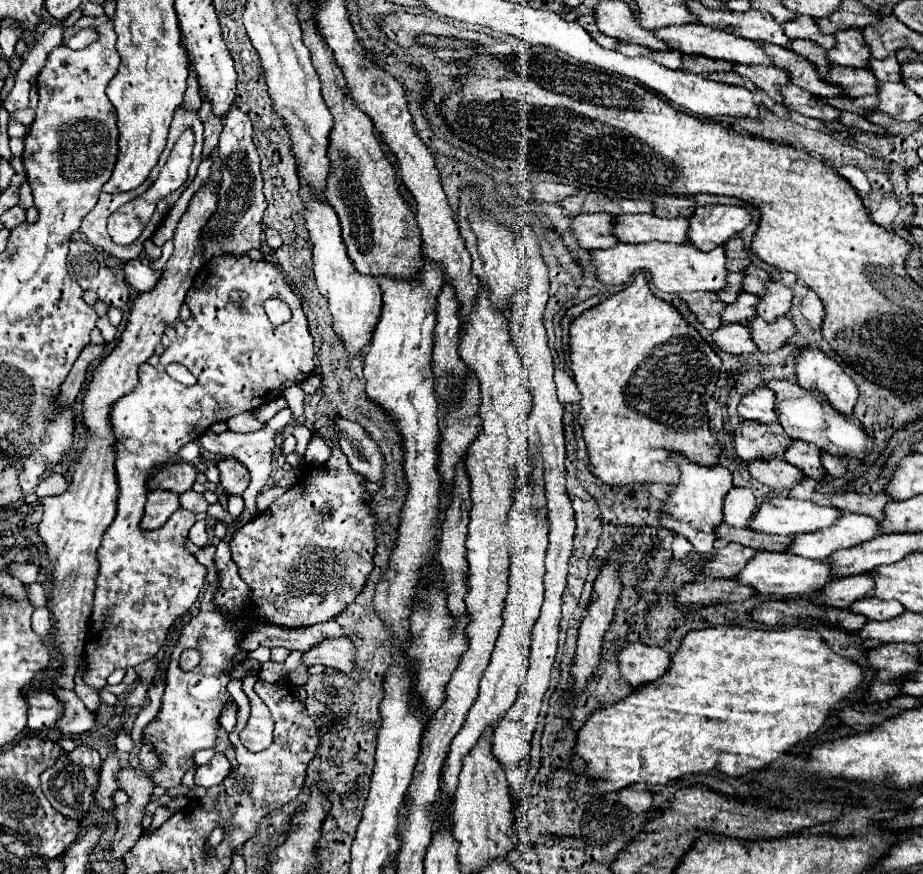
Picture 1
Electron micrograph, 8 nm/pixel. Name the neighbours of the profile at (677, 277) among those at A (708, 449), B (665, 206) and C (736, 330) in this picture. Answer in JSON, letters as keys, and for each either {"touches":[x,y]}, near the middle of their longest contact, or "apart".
{"A":{"touches":[644,273]},"B":"apart","C":"apart"}

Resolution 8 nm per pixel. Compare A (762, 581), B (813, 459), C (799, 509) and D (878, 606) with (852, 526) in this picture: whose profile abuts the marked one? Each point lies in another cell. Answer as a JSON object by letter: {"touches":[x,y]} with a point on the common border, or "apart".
{"A":{"touches":[806,557]},"B":"apart","C":{"touches":[821,528]},"D":"apart"}

